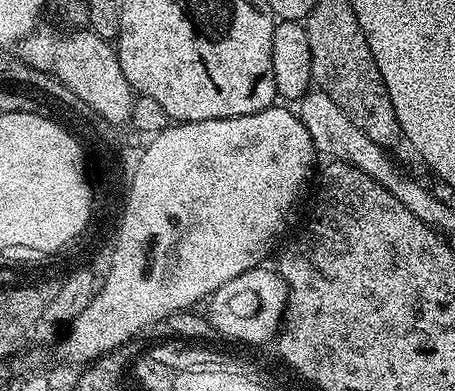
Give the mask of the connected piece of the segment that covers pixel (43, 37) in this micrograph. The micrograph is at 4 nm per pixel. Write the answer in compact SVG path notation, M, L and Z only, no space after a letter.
M43 25L27 35L21 42L20 59L34 70L55 76L66 88L77 91L77 94L82 95L88 103L92 103L93 107L103 112L114 125L119 125L124 120L124 115L132 115L128 87L124 84L122 65L116 56L115 46L109 40L95 35L91 29L63 31L52 27Z

